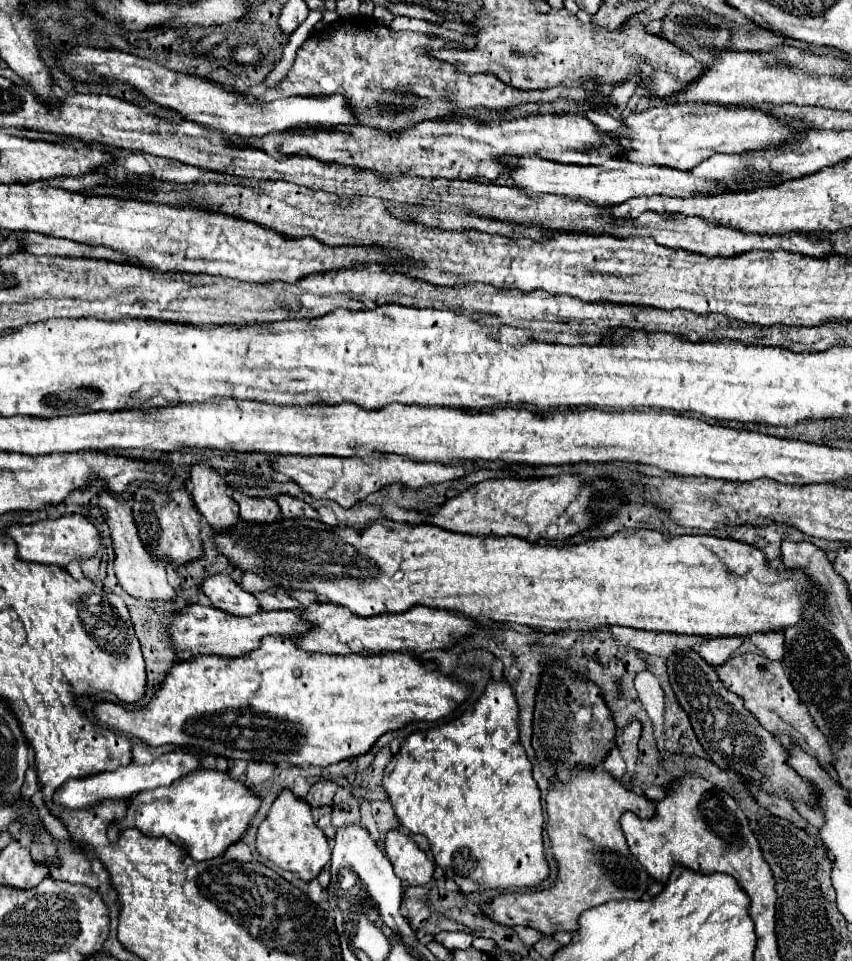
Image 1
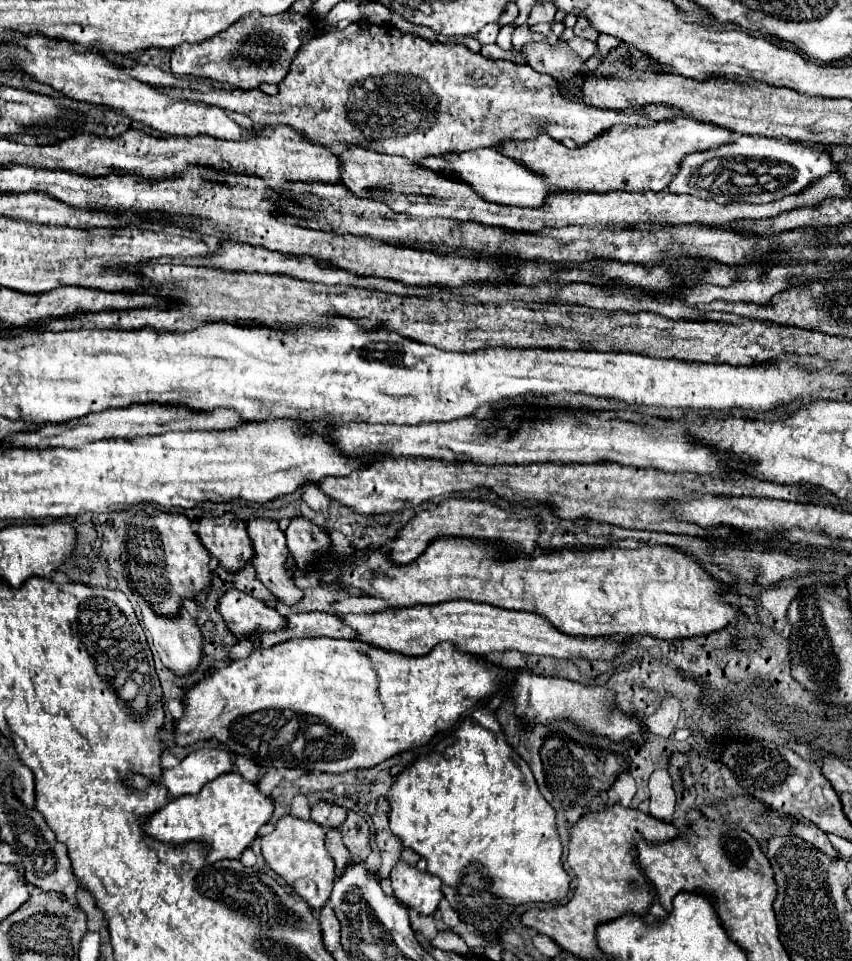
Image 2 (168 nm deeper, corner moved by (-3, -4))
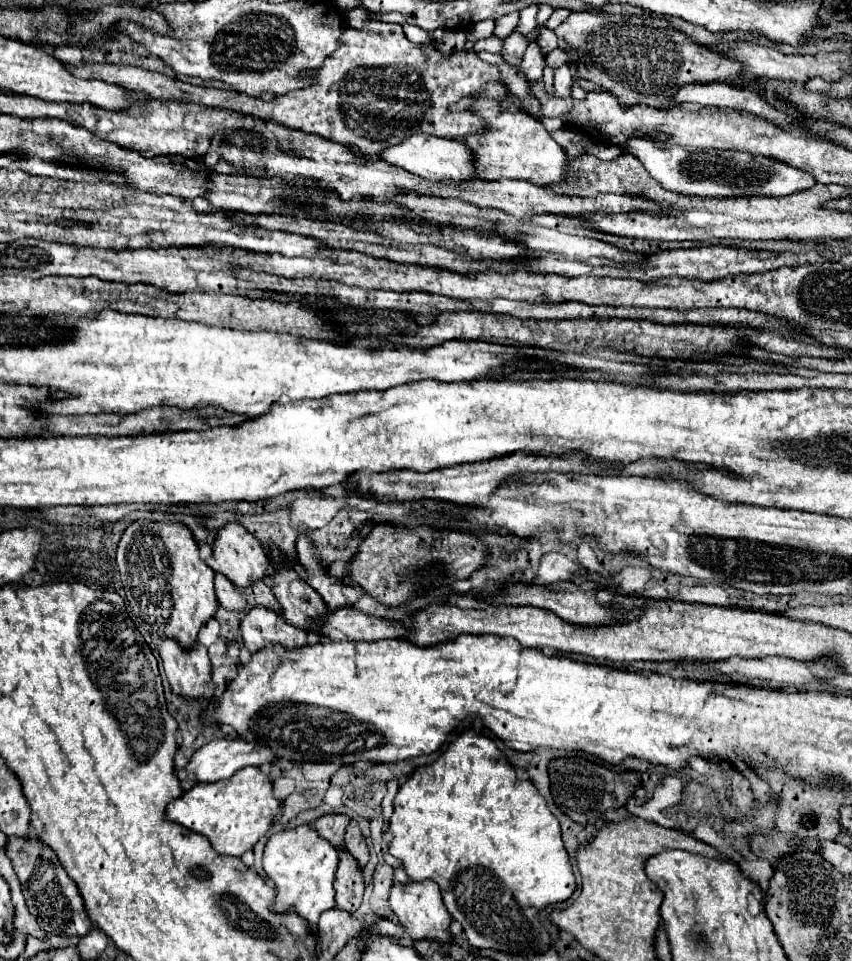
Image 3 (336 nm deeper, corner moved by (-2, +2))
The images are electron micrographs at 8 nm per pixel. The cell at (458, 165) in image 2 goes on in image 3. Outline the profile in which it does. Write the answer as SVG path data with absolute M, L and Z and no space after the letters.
M414 134L406 138L404 142L386 148L380 154L382 160L402 166L404 170L410 170L412 174L418 174L426 180L436 180L436 182L466 182L476 178L476 166L472 160L472 154L468 154L468 146L462 140L448 140L440 136L426 136L426 134Z

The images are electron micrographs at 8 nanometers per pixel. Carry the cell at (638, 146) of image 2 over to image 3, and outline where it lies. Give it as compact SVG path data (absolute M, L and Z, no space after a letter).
M488 84L484 94L480 94L478 98L462 98L452 106L454 110L474 110L486 120L484 134L472 134L464 138L468 148L476 154L476 176L480 180L528 180L538 186L552 186L556 182L562 182L562 178L566 178L566 162L570 162L566 150L558 146L558 142L550 136L550 132L538 118L528 112L502 108L500 100L502 86Z

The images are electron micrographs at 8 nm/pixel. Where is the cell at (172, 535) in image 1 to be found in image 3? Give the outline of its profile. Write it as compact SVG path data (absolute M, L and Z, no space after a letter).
M136 520L122 534L122 540L116 550L116 562L122 574L122 586L126 592L130 616L136 622L138 618L142 618L142 622L148 624L148 628L152 628L152 634L174 638L184 648L194 646L200 626L206 624L216 612L216 592L214 592L214 570L210 570L210 566L200 558L198 544L190 528L170 520L162 522Z

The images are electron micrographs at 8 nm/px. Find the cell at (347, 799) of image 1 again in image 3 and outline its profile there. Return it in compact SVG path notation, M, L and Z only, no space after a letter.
M350 820L348 828L346 828L346 834L344 834L344 842L346 842L346 850L358 860L358 864L366 866L370 854L368 854L366 840L364 840L364 836L362 836L356 820Z

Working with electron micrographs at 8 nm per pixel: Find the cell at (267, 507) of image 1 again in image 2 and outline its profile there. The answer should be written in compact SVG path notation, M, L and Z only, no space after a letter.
M255 518L247 522L247 532L249 538L253 540L253 548L255 548L255 560L253 566L257 570L257 578L269 588L269 592L283 602L285 606L293 606L303 598L303 590L299 586L295 586L293 582L293 572L287 568L287 558L291 556L287 550L287 542L285 542L285 534L279 530L275 520L265 520L265 518Z

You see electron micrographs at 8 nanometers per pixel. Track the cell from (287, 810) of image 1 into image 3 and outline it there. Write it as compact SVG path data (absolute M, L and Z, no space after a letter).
M296 826L274 832L264 848L264 872L276 884L274 912L294 908L308 920L310 930L316 934L318 918L324 910L334 908L334 872L338 866L338 852L326 842L312 826Z

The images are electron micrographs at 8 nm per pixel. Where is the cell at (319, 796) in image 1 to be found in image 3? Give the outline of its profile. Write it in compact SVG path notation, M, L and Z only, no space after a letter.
M324 814L314 822L314 828L322 838L326 838L334 846L344 844L344 828L348 826L350 818L346 814Z

